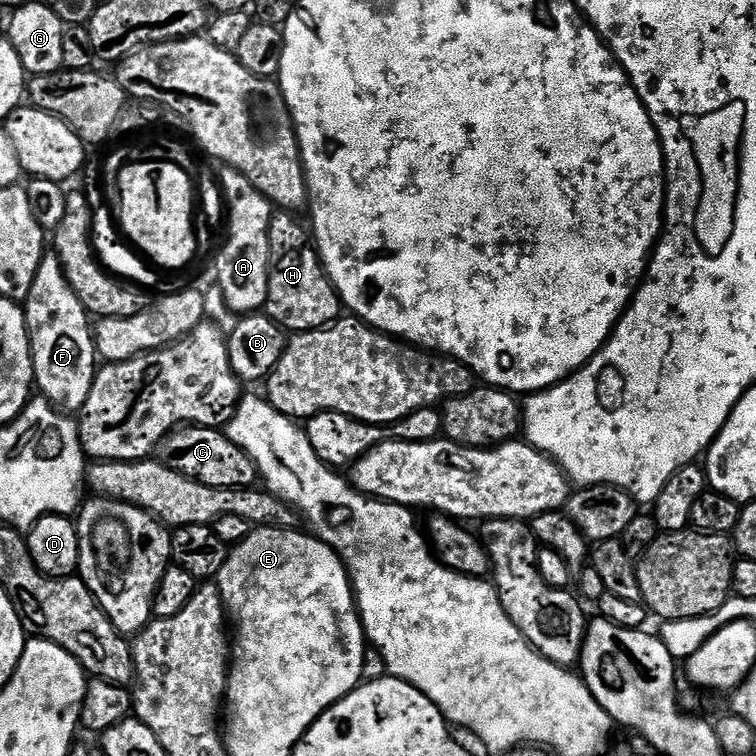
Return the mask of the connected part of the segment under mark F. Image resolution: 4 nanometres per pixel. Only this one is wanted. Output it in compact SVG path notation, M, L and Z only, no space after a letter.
M55 254L44 255L38 266L38 274L34 274L34 286L30 286L30 294L28 299L23 301L22 307L32 347L32 374L39 395L65 413L79 413L90 394L92 383L98 371L96 338L90 314L82 306L78 294L74 294L74 286L70 286L59 256Z

